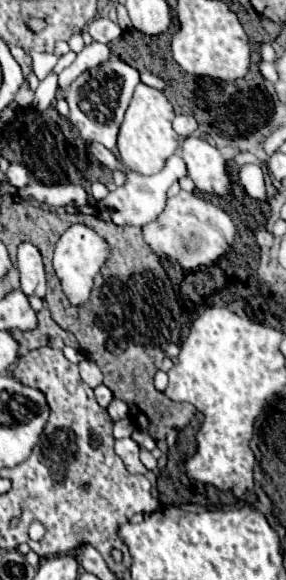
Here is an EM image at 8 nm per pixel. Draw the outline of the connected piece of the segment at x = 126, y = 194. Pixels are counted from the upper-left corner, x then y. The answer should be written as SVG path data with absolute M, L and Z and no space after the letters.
M175 154L177 160L169 160L162 172L155 174L155 176L141 176L137 172L127 170L127 180L123 186L119 186L115 192L109 192L105 200L99 202L101 208L107 208L111 214L111 220L117 226L145 226L145 222L151 222L153 218L157 218L157 214L161 214L161 210L165 208L165 192L167 188L174 182L181 180L183 176L187 176L187 168L185 162L179 154Z

